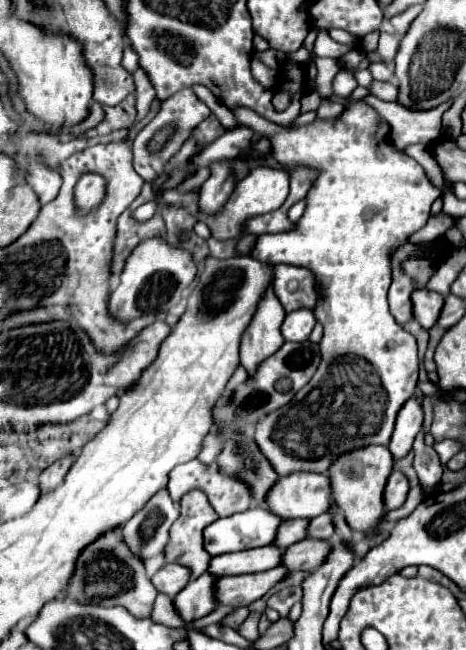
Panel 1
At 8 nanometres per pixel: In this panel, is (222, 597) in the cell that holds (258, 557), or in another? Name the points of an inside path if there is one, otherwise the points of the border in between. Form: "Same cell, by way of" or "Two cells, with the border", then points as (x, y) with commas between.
Two cells, with the border (219, 577), (265, 572), (265, 570), (271, 570), (271, 568), (276, 568), (277, 566), (282, 565)

